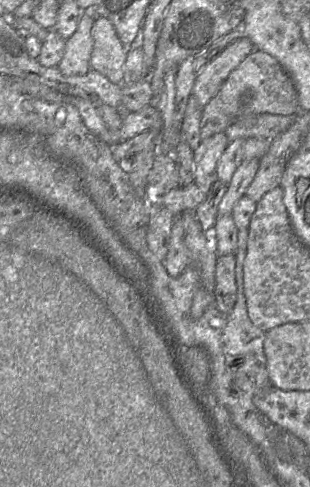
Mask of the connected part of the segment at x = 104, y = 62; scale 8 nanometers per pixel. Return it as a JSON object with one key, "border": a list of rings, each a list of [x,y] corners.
{"border":[[[104,17],[96,19],[92,27],[94,40],[91,68],[113,84],[122,85],[127,48],[118,37],[113,24]]]}

